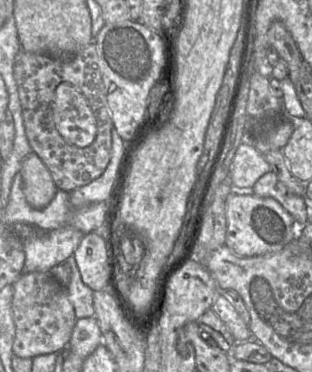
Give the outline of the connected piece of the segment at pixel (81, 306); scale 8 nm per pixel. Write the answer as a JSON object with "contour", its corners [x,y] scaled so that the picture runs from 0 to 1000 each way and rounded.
{"contour":[[[228,685],[212,702],[228,718],[228,755],[215,782],[221,806],[237,825],[240,847],[247,858],[301,852],[301,782],[263,755],[237,685]]]}

